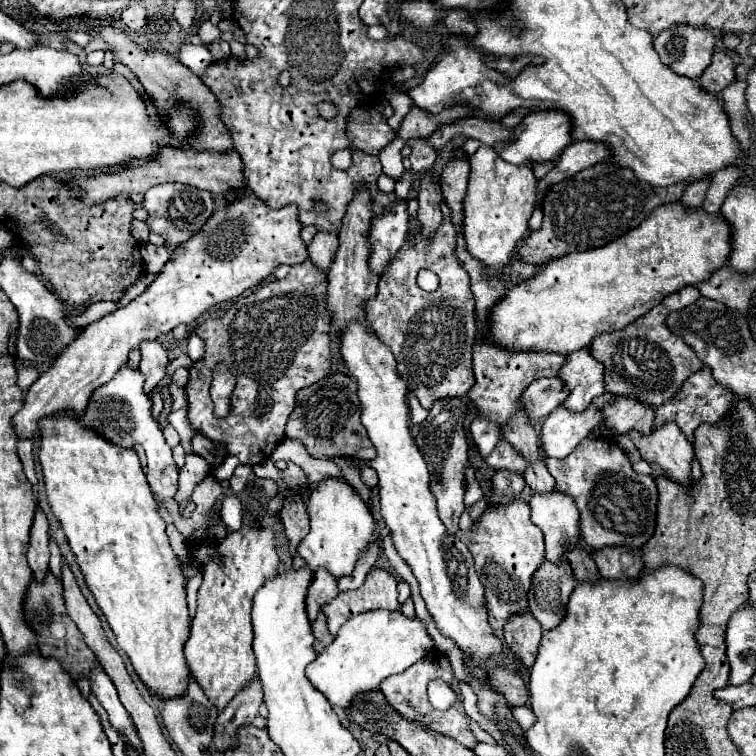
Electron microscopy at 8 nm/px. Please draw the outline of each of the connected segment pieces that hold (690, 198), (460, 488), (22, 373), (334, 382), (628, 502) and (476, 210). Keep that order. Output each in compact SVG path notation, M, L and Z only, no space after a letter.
M700 180L700 182L694 182L694 184L690 184L686 190L684 190L684 194L682 194L682 198L680 198L680 204L684 206L684 208L698 208L698 206L702 206L702 200L704 200L704 194L706 194L706 190L708 190L708 184L710 184L710 180Z
M444 398L434 402L428 418L422 422L422 430L416 436L416 444L424 454L430 470L430 490L438 502L438 516L444 522L448 534L458 532L458 520L464 512L464 470L468 462L468 440L464 434L466 404L460 398Z
M18 360L16 372L18 372L18 386L20 386L22 390L28 390L28 388L36 382L36 378L40 376L38 370L36 370L36 366L26 366L24 360Z
M334 372L296 394L296 408L288 418L286 436L300 440L308 454L314 458L346 456L354 460L372 460L376 456L376 448L372 446L360 422L360 412L362 410L356 394L356 380Z
M586 438L570 456L566 456L564 460L548 458L546 466L548 466L548 472L554 476L558 490L568 494L574 500L580 512L580 532L586 546L590 546L592 550L602 550L606 546L626 546L626 548L640 550L652 538L656 528L656 514L658 514L656 482L652 476L636 474L630 462L626 460L624 452L616 446L614 440Z
M480 146L470 156L470 166L472 170L462 220L466 250L482 262L486 276L490 276L490 272L502 274L504 268L510 266L518 240L522 240L528 232L528 220L534 212L536 176L528 166L512 166L498 158L492 146Z

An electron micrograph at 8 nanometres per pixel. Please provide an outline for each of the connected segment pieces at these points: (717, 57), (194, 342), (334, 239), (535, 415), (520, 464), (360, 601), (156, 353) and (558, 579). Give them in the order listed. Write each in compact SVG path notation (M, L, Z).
M724 52L712 54L712 66L698 78L700 86L712 94L720 94L734 80L734 62Z
M192 334L188 340L188 356L192 358L192 362L196 362L204 356L204 342L196 334Z
M326 232L316 234L312 244L308 246L308 254L310 254L312 264L322 272L330 270L334 256L336 256L336 250L338 250L338 236L326 234Z
M538 378L522 392L524 410L530 422L546 420L552 410L564 404L564 398L568 398L568 392L560 378Z
M500 440L496 444L492 454L486 458L486 464L494 472L498 472L498 470L508 470L512 474L524 474L526 472L524 458L520 454L516 454L516 450L512 450L512 446L506 440Z
M370 570L366 582L364 582L358 590L354 590L354 592L342 592L342 594L338 594L332 602L324 604L324 606L322 606L322 612L324 612L326 618L328 618L328 630L330 630L330 634L336 636L336 634L338 634L338 628L340 628L346 620L350 620L352 616L358 616L358 614L362 614L362 612L368 612L368 610L388 610L388 612L396 612L396 610L400 610L396 584L398 584L398 582L396 582L396 578L394 578L390 572L386 572L386 570Z
M158 340L142 342L140 352L142 352L142 362L138 368L144 374L144 392L150 396L156 384L162 380L162 374L168 366L168 356Z
M544 562L538 568L536 576L532 578L532 588L528 592L528 604L532 616L536 616L544 632L552 630L564 620L566 602L576 584L578 582L570 566Z

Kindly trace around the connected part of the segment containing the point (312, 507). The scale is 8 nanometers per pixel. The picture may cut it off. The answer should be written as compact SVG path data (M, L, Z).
M326 478L318 484L310 484L308 488L302 498L310 516L310 532L298 544L298 554L306 560L312 574L316 574L318 568L326 568L334 578L350 576L360 560L360 554L374 544L378 522L364 500L342 478Z

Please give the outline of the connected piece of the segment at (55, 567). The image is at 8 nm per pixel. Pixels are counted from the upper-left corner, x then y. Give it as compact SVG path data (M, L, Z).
M50 538L50 572L60 578L62 576L62 554L54 542L54 538Z

